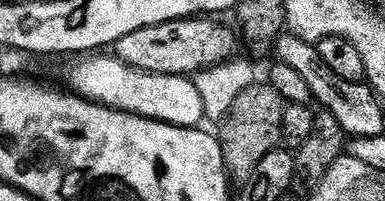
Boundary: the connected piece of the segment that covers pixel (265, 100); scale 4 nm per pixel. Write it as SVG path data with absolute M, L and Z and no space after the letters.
M268 81L255 82L247 89L243 89L243 93L239 93L239 101L223 121L225 128L219 131L225 169L234 184L250 183L255 169L259 169L259 161L263 161L267 153L278 150L282 146L283 113L286 106L285 98Z

